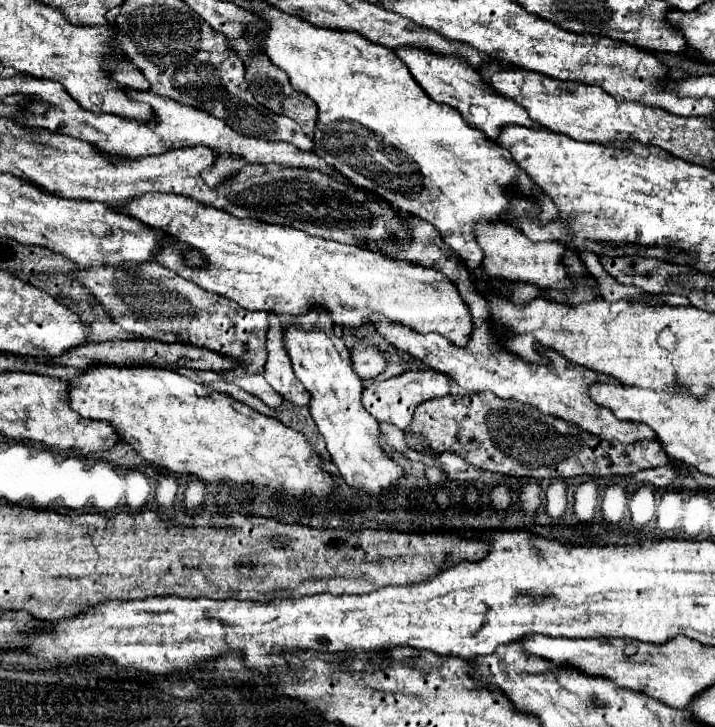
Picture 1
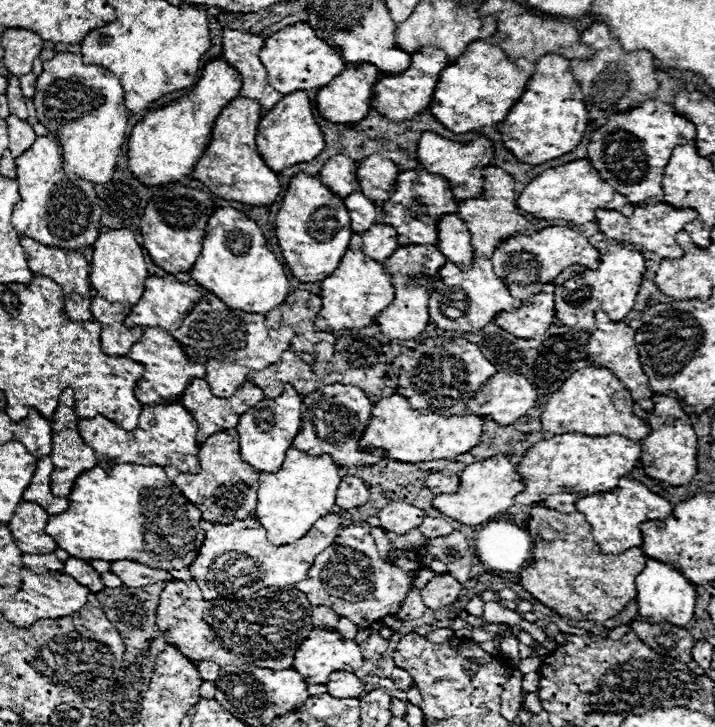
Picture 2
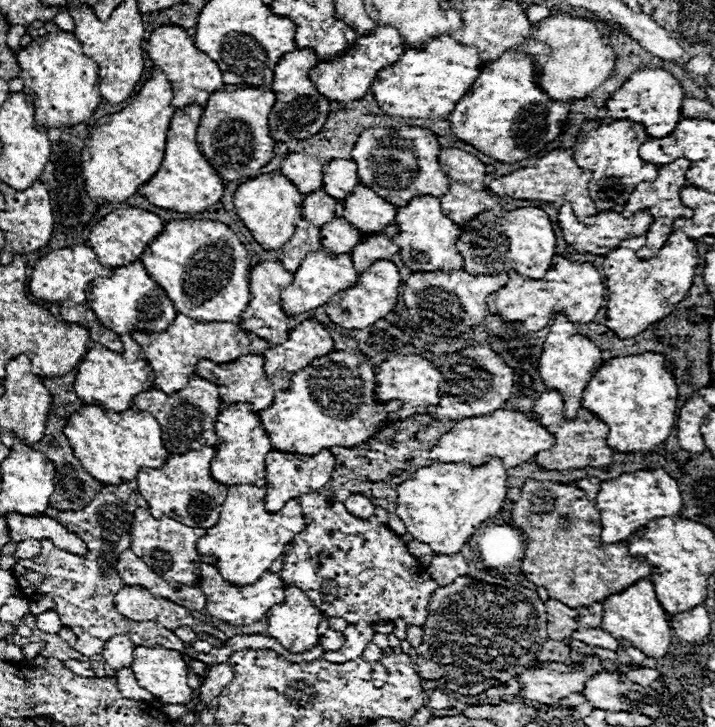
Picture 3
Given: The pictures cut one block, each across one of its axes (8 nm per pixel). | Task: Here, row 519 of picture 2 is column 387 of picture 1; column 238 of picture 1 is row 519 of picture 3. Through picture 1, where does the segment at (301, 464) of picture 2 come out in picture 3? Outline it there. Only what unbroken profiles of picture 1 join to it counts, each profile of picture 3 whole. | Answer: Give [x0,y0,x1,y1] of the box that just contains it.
[198,486,306,584]

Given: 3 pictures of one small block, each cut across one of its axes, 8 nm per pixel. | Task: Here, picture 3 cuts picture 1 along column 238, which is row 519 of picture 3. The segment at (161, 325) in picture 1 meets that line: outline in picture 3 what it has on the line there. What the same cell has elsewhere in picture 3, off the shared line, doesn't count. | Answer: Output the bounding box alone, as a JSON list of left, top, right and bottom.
[280,490,438,624]

